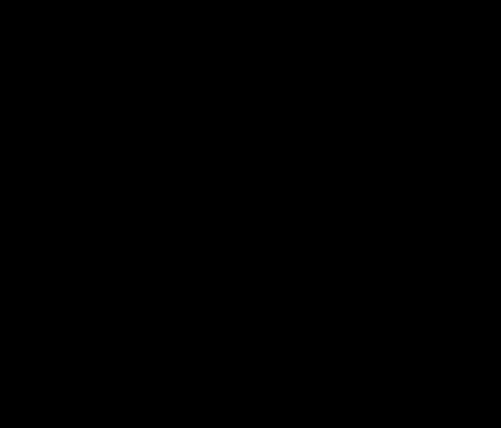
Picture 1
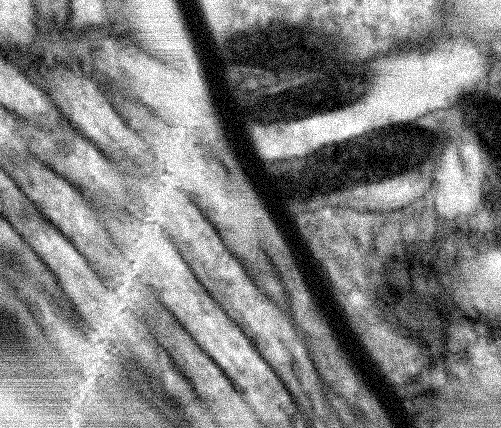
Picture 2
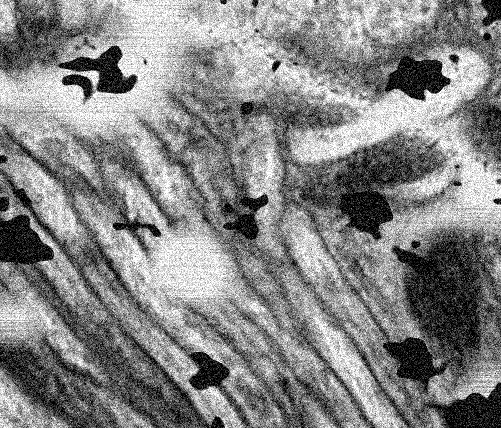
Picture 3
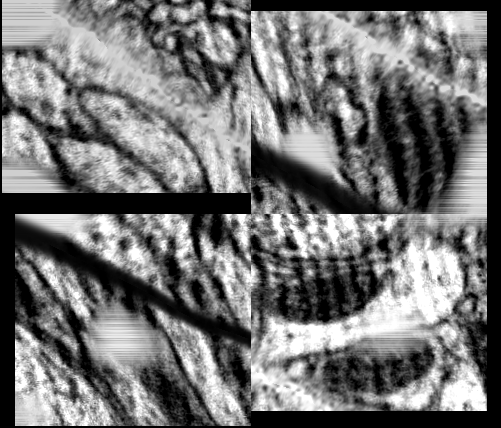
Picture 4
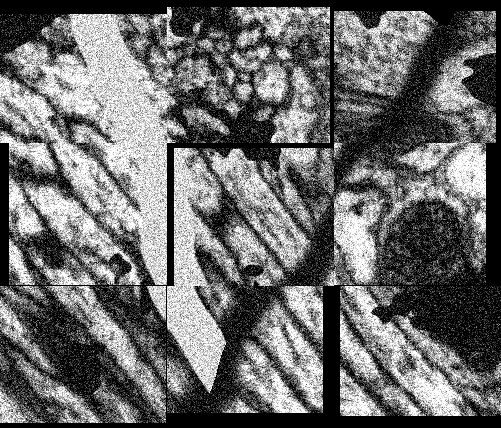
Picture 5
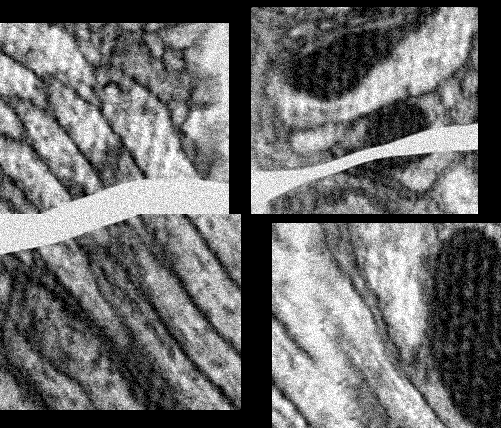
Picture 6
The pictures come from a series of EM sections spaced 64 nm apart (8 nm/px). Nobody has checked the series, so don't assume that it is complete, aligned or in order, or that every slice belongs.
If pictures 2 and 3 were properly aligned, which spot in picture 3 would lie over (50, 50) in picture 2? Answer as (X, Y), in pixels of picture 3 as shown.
(37, 56)

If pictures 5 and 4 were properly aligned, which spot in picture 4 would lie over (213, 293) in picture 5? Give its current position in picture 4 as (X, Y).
(173, 281)

